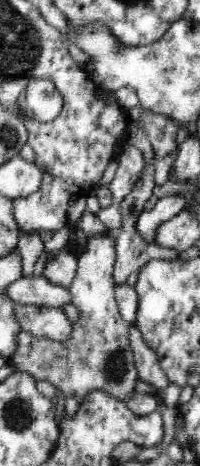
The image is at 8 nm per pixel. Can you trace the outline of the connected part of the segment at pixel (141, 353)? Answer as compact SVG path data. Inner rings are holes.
M131 325L128 336L139 379L155 388L157 395L161 397L170 383L165 372L161 369L161 365L159 365L157 353L149 349L142 333L135 325Z

